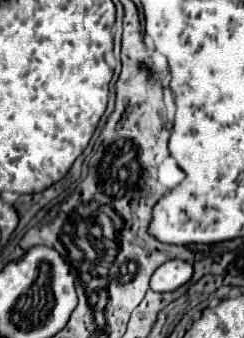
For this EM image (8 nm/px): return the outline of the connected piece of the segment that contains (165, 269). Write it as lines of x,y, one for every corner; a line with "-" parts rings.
171,260
161,264
151,276
151,290
155,292
173,292
193,276
193,266
183,260

